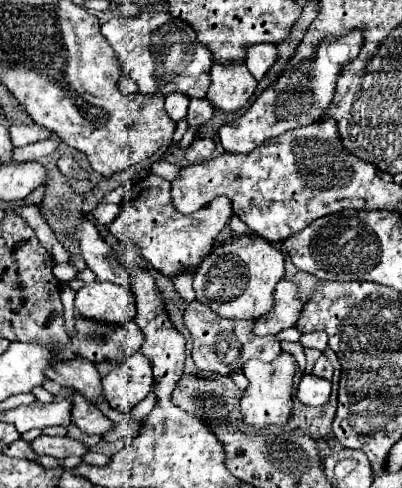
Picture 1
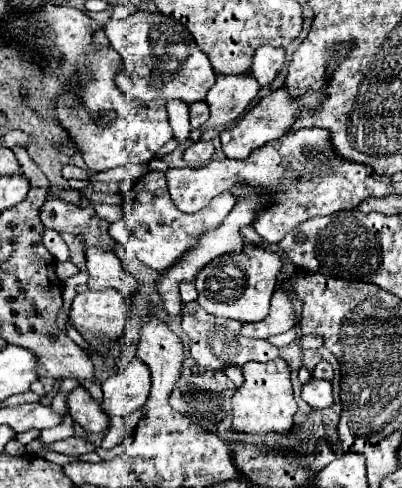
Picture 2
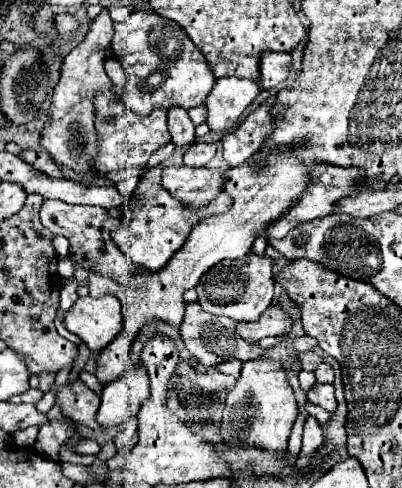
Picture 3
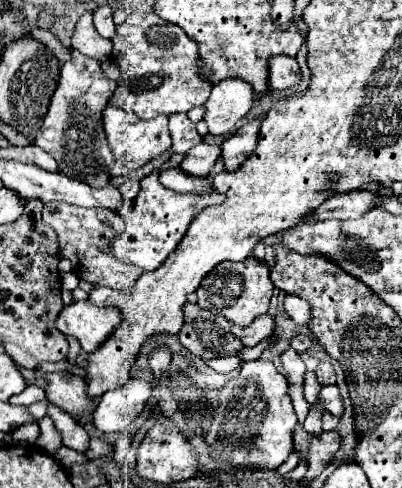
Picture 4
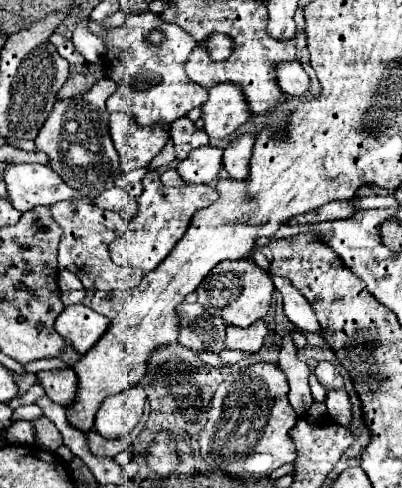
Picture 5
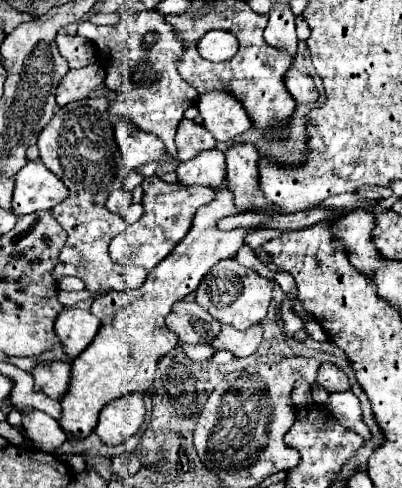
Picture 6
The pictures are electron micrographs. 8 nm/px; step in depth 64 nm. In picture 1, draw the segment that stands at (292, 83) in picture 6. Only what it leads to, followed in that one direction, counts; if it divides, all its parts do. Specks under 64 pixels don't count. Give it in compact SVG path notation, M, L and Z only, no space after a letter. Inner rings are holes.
M258 44L256 48L248 48L246 66L252 72L252 76L260 82L270 70L270 66L276 62L276 58L278 58L278 52L274 44Z

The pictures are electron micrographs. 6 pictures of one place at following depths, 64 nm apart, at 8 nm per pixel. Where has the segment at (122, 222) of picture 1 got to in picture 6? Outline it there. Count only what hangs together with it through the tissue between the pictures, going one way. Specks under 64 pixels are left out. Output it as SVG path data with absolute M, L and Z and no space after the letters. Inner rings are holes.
M150 176L142 182L144 188L144 216L130 224L126 232L118 234L110 242L110 256L118 264L130 264L130 266L142 266L146 270L160 264L174 248L176 244L188 234L192 226L192 218L196 210L202 204L208 204L214 196L214 188L206 186L184 186L184 184L166 184L158 176Z

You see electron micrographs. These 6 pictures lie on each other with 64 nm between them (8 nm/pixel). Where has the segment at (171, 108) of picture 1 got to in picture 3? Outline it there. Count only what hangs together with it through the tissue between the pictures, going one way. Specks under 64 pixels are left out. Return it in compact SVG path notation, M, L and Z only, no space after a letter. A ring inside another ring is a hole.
M172 108L172 112L168 112L168 130L172 134L172 144L174 146L190 146L196 142L196 134L194 134L194 124L188 118L188 112L184 112L182 108Z

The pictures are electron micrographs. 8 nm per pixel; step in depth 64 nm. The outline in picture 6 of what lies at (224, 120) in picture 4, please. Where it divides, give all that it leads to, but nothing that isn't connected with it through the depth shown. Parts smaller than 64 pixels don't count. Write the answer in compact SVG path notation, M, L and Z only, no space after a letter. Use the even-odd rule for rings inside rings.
M222 92L200 96L198 110L204 128L208 128L208 132L212 132L220 142L232 140L252 126L252 120L248 120L248 114L240 108L238 100L232 100L232 96L224 96Z

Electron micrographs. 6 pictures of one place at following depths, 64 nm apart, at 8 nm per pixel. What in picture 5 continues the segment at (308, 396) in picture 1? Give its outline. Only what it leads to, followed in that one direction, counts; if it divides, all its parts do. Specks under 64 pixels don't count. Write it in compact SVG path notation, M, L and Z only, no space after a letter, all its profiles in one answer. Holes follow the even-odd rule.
M330 390L326 398L326 408L338 424L352 428L352 402L346 390Z

